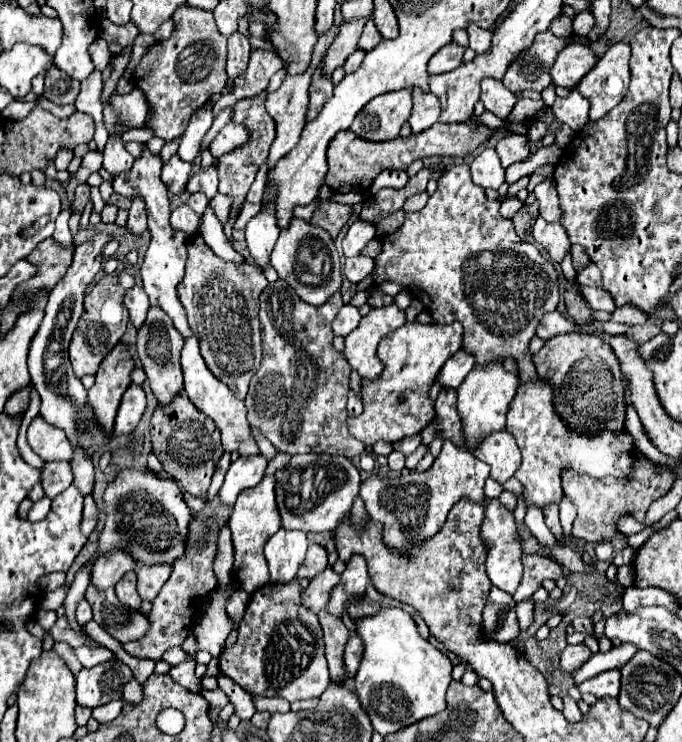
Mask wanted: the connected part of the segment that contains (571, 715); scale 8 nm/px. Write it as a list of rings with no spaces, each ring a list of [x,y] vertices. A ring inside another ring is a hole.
[[[563,696],[563,702],[565,702],[565,708],[563,708],[563,716],[569,720],[569,722],[577,722],[581,720],[581,712],[577,708],[577,702],[571,698],[571,696]]]

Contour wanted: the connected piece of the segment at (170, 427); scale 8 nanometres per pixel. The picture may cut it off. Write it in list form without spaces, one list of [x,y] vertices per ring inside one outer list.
[[[181,394],[177,396],[177,400],[173,400],[173,404],[165,408],[157,406],[151,418],[151,442],[153,442],[153,454],[163,464],[165,474],[177,480],[177,484],[189,494],[205,498],[213,470],[223,452],[219,432],[213,420],[209,420],[203,412],[197,412],[191,400],[185,394]]]

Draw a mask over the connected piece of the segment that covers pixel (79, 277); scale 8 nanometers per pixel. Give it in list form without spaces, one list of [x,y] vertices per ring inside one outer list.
[[[97,234],[89,242],[75,248],[73,264],[69,266],[63,280],[49,294],[49,300],[45,306],[45,316],[43,316],[39,330],[35,332],[35,336],[31,340],[29,360],[27,360],[31,384],[41,398],[41,410],[39,410],[41,418],[45,418],[45,420],[49,420],[49,424],[55,424],[61,430],[65,430],[67,438],[71,440],[71,446],[81,448],[85,452],[85,456],[95,456],[99,450],[103,450],[111,442],[113,432],[105,432],[97,424],[93,408],[87,402],[87,390],[83,388],[81,380],[77,380],[77,376],[71,370],[71,364],[67,358],[67,348],[69,348],[71,334],[77,326],[77,320],[83,314],[85,290],[93,282],[97,270],[101,268],[101,262],[103,262],[101,248],[109,240],[111,240],[111,236]]]

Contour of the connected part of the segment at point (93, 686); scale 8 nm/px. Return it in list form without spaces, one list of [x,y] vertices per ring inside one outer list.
[[[107,660],[93,668],[81,668],[77,674],[79,706],[97,708],[111,700],[119,700],[123,686],[133,678],[129,666],[119,660]]]

